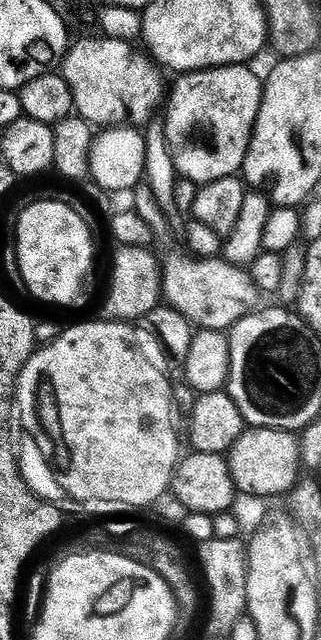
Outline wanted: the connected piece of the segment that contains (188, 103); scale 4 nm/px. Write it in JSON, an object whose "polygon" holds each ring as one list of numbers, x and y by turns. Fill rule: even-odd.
{"polygon":[[241,64,239,66,213,66,206,70,194,70,191,72,184,72,179,75,180,78,176,83,171,83,170,97,166,102,166,110,168,106,168,119,162,122,164,127,164,135,168,138,168,146,172,149,172,159,176,165,177,175,181,179,189,178,190,181,196,182,195,184,205,184,214,181,218,181,224,177,230,177,232,175,239,175,244,165,245,158,248,157,248,145,252,139,252,129,256,127,256,117,260,111,260,101,264,95,264,82,255,74,254,71,248,70,247,65]]}

